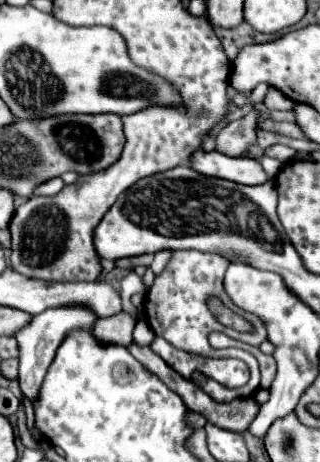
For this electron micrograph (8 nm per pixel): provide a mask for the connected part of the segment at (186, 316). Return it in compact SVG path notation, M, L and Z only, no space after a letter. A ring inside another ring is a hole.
M173 251L167 267L161 271L161 275L155 277L155 283L145 299L145 311L147 311L147 321L151 325L151 329L155 331L155 335L163 337L165 341L169 341L173 347L189 351L189 353L199 353L199 355L207 355L207 357L237 357L243 359L249 369L251 369L251 379L247 385L239 387L239 389L229 389L219 385L213 379L205 379L199 373L195 373L195 381L203 387L203 391L215 399L215 401L229 401L229 399L237 399L237 397L247 397L253 395L259 387L259 365L257 359L251 357L247 351L237 351L237 349L213 349L207 341L209 333L213 331L221 331L225 335L231 335L233 339L239 339L243 343L251 343L251 345L261 345L267 337L267 333L263 331L263 322L259 317L237 307L228 297L224 286L223 279L227 269L227 261L219 259L219 255L203 255L201 251ZM209 296L218 297L228 308L235 313L247 319L253 326L254 331L235 331L231 327L221 325L211 311L207 309L207 298Z

